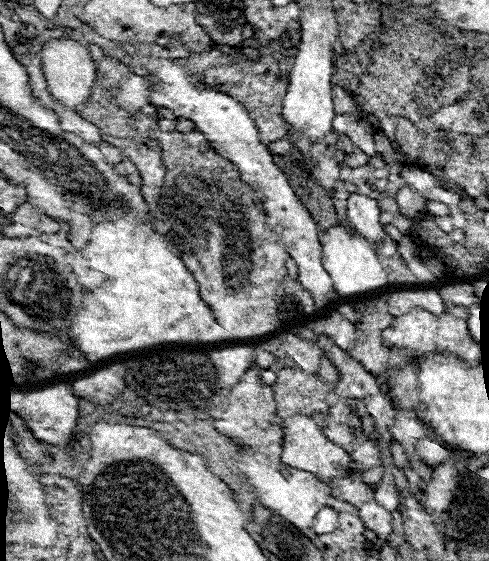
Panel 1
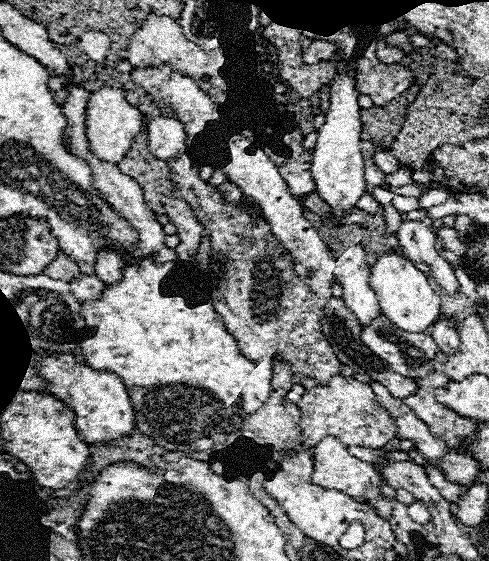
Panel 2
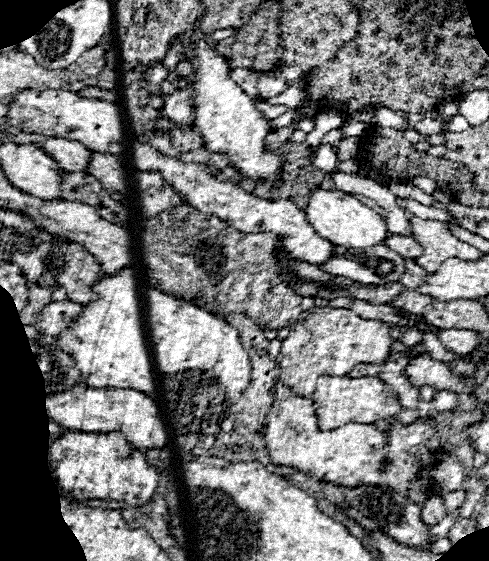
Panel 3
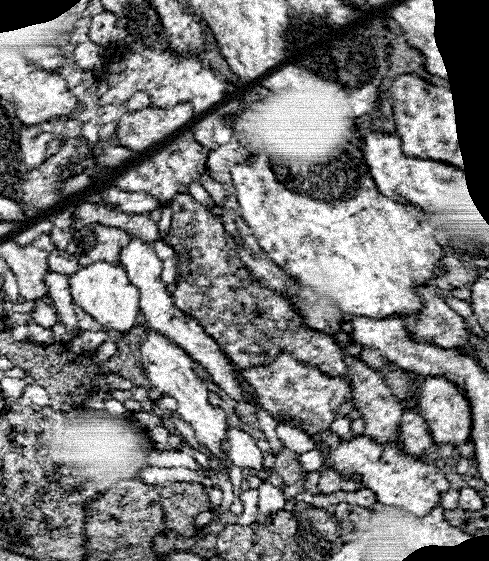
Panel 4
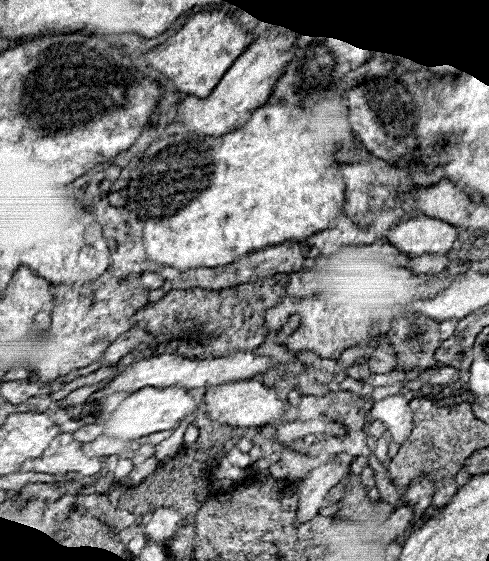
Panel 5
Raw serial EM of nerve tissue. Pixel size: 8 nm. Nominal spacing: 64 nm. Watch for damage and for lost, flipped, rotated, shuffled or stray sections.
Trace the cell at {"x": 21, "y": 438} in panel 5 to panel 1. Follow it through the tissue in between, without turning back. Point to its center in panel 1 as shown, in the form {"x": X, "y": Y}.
{"x": 418, "y": 328}

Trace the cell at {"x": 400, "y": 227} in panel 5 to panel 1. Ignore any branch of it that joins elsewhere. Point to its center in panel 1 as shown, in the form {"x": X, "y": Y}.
{"x": 65, "y": 63}

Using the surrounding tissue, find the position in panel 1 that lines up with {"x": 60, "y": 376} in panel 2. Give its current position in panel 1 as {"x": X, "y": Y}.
{"x": 47, "y": 359}

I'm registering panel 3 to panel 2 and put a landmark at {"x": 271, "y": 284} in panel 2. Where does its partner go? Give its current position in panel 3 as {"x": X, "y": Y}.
{"x": 212, "y": 251}

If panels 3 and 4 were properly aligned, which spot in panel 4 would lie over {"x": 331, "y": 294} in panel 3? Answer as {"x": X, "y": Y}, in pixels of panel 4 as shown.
{"x": 140, "y": 213}

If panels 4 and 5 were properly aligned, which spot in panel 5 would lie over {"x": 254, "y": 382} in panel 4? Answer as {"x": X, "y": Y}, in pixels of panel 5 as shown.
{"x": 302, "y": 345}

